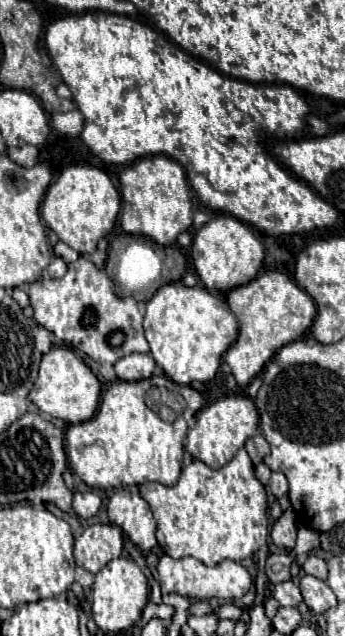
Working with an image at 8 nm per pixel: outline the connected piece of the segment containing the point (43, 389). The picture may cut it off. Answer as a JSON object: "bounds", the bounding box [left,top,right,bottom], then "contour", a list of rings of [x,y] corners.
{"bounds":[28,347,100,423],"contour":[[[54,347],[46,355],[42,355],[40,373],[28,399],[40,411],[52,417],[58,417],[66,423],[82,423],[88,421],[98,409],[100,381],[90,371],[90,367],[78,355],[74,355],[74,351],[70,351],[68,347]]]}

